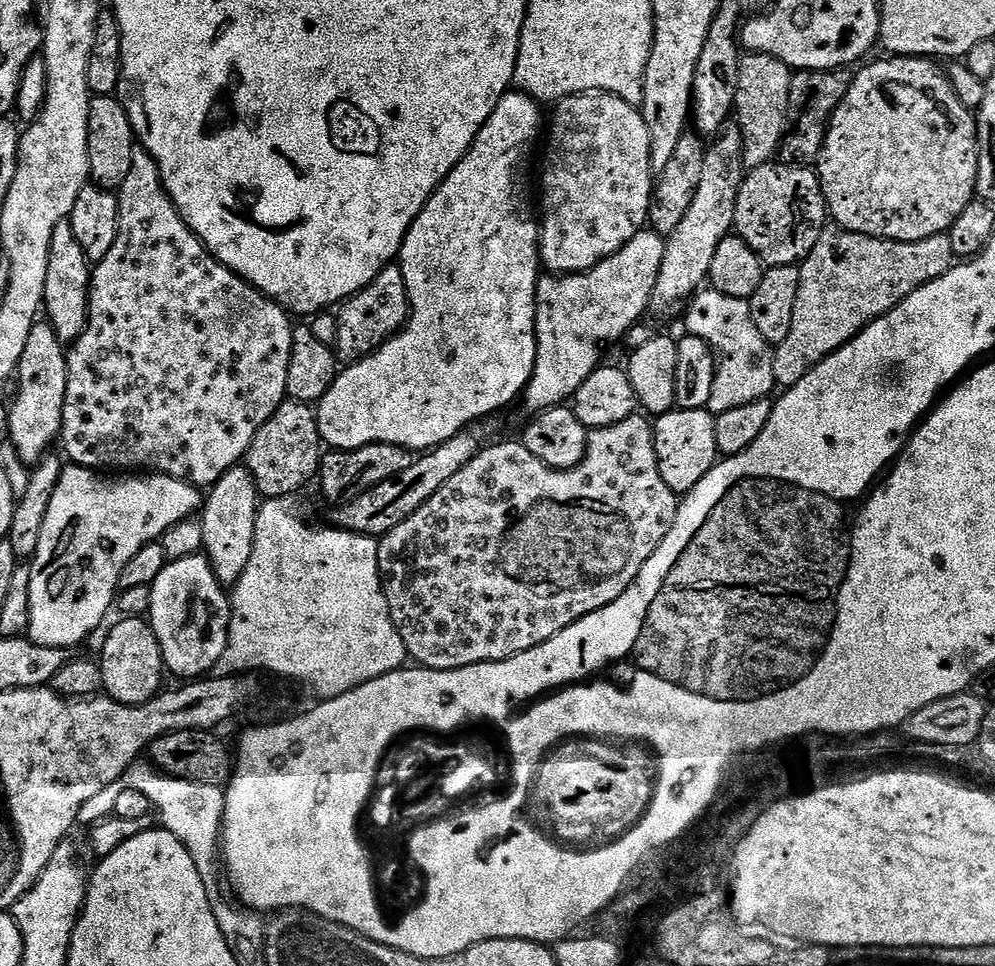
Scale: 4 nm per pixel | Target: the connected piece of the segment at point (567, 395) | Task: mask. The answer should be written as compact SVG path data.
M641 230L638 234L634 234L634 238L630 238L630 242L626 242L626 246L622 246L614 254L610 254L610 258L606 258L602 262L598 262L592 268L586 269L584 272L574 272L571 274L544 274L536 282L536 365L532 371L532 380L528 383L528 387L522 393L522 404L529 408L529 413L545 412L547 408L561 407L565 402L571 401L576 395L576 391L582 386L582 382L586 382L586 378L590 378L590 374L595 368L601 367L602 360L600 355L604 352L607 344L612 344L615 340L623 341L627 337L628 331L637 327L641 323L640 320L644 316L644 311L649 311L652 303L652 295L654 294L654 282L658 282L658 270L662 270L662 254L664 253L665 237L660 236L651 230Z

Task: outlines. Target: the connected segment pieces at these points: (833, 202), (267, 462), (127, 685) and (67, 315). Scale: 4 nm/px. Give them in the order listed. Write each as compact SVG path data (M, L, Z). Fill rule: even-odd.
M922 56L884 59L888 60L865 63L865 68L853 75L846 98L837 106L828 123L824 149L820 151L818 161L818 175L828 214L846 232L883 240L918 242L922 238L943 236L976 196L976 118L973 109L967 108L960 100L947 71L939 68L935 59Z
M285 399L278 410L254 434L246 457L246 467L254 478L261 497L273 500L283 496L295 497L308 483L317 479L322 459L322 441L316 413L298 400Z
M125 616L118 619L116 625L108 632L104 640L104 649L98 655L98 663L102 670L104 692L111 700L123 704L144 704L153 700L162 691L166 669L162 650L158 646L158 638L154 634L151 623L138 616Z
M68 220L58 222L54 226L54 234L50 238L50 258L46 266L46 286L44 287L44 307L47 323L58 334L61 344L68 346L77 340L88 321L88 288L92 284L92 268L86 254L82 254L82 246L78 246L78 238L74 238L74 230Z

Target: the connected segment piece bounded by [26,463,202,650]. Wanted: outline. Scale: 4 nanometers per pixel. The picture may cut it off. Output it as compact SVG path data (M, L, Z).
M73 463L67 467L54 480L54 498L50 498L50 510L46 510L46 522L42 522L42 538L36 551L40 559L52 557L37 559L37 564L31 565L30 626L26 636L43 648L71 650L107 618L108 611L113 611L123 568L143 547L159 541L171 524L195 517L202 508L202 492L197 485L174 476L144 474L141 480L100 480L101 473L95 468Z

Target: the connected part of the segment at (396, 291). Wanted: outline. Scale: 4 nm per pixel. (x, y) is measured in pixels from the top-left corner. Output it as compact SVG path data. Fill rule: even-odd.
M393 262L384 267L378 278L370 282L370 286L358 290L339 305L335 313L337 316L334 351L337 361L345 365L357 364L359 360L365 360L371 352L377 352L390 337L407 324L408 309L406 278L399 263Z

